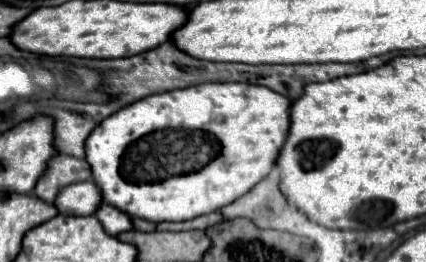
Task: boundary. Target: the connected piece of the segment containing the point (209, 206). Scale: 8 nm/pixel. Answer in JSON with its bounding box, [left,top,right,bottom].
[85,82,291,222]

